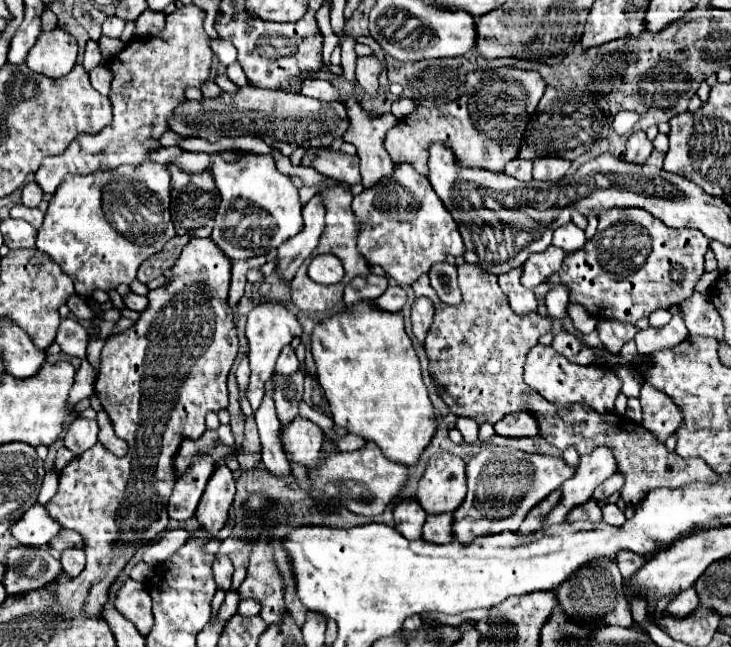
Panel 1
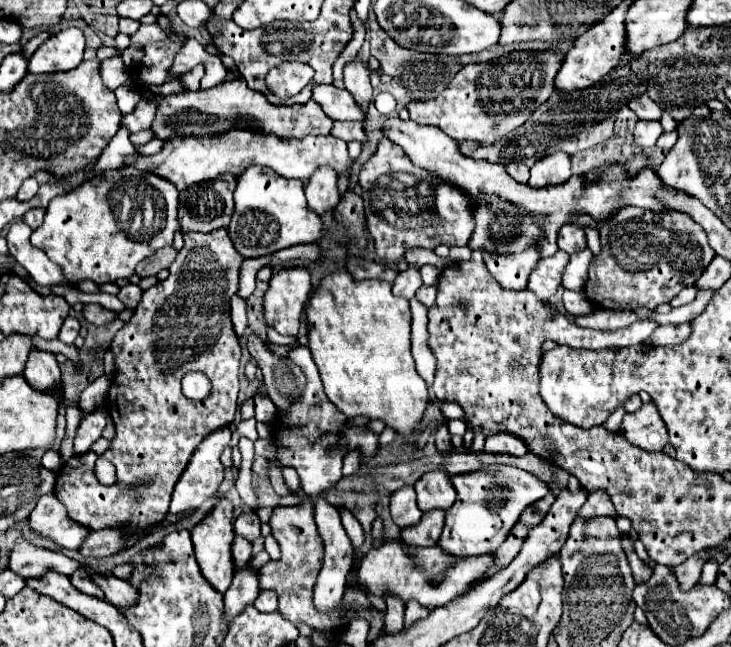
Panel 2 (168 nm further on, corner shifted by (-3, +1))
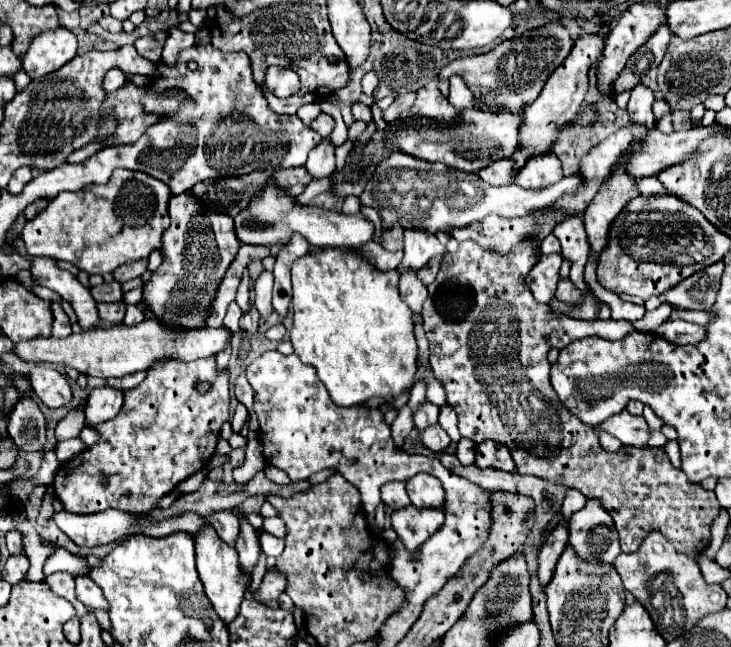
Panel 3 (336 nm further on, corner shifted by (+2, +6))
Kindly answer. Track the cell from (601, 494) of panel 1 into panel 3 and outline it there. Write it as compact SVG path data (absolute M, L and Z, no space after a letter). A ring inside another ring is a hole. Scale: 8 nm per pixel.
M587 499L587 505L573 513L569 523L569 543L591 563L613 563L621 553L615 523L599 499Z

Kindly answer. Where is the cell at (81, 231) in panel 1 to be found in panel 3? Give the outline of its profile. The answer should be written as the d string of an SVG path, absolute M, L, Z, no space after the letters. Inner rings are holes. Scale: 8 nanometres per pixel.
M117 169L105 185L91 183L81 191L75 191L75 193L63 191L61 195L51 199L49 205L37 217L25 223L21 237L31 255L49 255L49 257L55 257L57 261L69 261L81 271L87 271L89 275L93 273L105 275L115 271L123 263L149 257L153 249L161 247L163 231L169 225L169 209L167 209L169 199L171 199L171 191L165 183L141 171Z

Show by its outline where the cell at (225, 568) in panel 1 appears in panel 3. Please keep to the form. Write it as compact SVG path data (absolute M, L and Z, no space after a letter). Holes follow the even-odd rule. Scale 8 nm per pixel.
M217 511L209 517L209 523L217 529L217 535L225 541L225 543L235 543L239 537L239 519L237 515L233 515L231 511Z

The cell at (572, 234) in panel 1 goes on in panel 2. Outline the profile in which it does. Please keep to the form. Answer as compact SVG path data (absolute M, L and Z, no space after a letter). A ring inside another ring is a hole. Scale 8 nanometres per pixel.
M564 224L558 230L558 246L560 246L560 250L564 250L568 254L584 250L586 248L584 230L578 228L578 226L572 226L572 224Z

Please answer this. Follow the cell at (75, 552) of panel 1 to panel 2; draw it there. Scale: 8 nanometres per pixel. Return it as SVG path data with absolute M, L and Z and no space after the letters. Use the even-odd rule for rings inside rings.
M76 570L76 572L70 576L70 580L72 580L72 584L74 584L76 590L80 590L80 592L84 592L84 594L90 594L90 596L94 596L94 598L102 598L102 590L100 590L94 582L90 582L90 578L86 576L86 572Z

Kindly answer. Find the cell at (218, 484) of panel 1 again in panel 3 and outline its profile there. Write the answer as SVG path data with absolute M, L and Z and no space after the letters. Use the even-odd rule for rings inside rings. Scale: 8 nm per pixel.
M207 525L207 527L201 527L201 531L195 537L195 555L197 555L197 571L205 585L205 595L209 597L217 615L221 615L221 619L225 623L233 621L237 615L237 607L241 605L245 585L249 583L249 579L243 575L243 571L239 567L237 551L219 539L213 525Z

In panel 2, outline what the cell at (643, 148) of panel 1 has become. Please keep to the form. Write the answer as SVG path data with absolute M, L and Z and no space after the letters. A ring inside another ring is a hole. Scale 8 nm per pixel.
M638 120L634 130L634 140L640 148L652 148L662 132L664 130L658 120Z

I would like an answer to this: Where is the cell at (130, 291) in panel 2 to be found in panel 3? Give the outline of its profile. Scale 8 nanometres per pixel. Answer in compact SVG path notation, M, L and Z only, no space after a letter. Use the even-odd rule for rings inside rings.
M111 281L111 283L91 287L91 295L97 303L101 303L101 301L121 301L123 299L123 289L121 289L119 281Z

